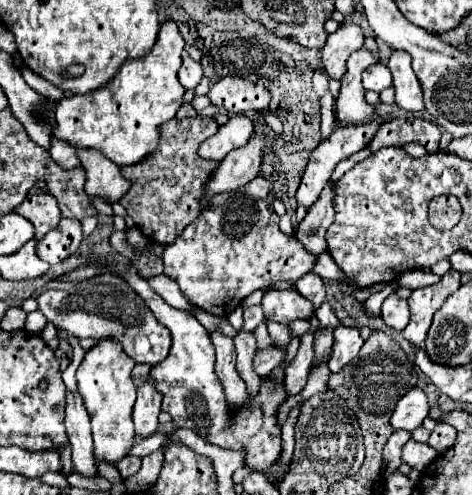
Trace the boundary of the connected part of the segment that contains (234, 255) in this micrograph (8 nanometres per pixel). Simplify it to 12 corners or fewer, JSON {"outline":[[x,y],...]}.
{"outline":[[271,182],[215,194],[163,274],[225,318],[317,256],[279,230]]}

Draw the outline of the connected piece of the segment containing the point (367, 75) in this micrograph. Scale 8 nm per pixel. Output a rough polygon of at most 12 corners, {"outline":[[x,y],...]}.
{"outline":[[377,62],[363,72],[365,90],[391,86],[391,72]]}

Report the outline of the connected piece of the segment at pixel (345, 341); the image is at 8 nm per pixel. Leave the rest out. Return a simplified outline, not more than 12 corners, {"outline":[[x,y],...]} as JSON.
{"outline":[[357,328],[335,330],[329,370],[339,372],[349,364],[363,338]]}

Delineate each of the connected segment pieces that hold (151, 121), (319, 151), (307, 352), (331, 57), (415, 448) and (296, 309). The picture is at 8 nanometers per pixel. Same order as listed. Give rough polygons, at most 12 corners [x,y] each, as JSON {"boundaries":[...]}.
{"boundaries":[[[171,20],[109,86],[63,98],[55,138],[119,168],[159,146],[185,88]],[[385,118],[337,126],[315,148],[297,202],[319,198],[333,168],[367,148]],[[313,334],[301,336],[298,352],[285,369],[288,395],[307,383],[315,356]],[[343,22],[329,34],[323,68],[341,82],[351,52],[363,46],[363,30]],[[409,440],[401,460],[415,470],[423,470],[435,460],[437,450],[429,444]],[[273,290],[261,300],[265,318],[309,320],[313,304],[297,290]]]}

